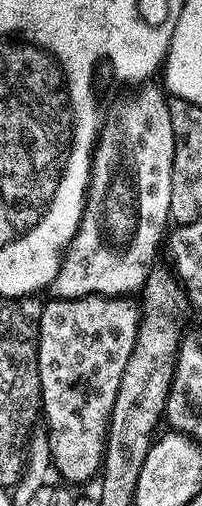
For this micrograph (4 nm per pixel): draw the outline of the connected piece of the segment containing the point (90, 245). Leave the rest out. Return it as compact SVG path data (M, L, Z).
M164 91L155 94L134 95L131 118L135 122L135 130L127 134L131 146L127 146L127 162L133 162L139 172L141 182L141 232L129 242L123 240L123 250L113 248L115 234L111 240L103 244L99 234L95 238L89 236L91 230L77 234L69 242L64 251L61 267L51 287L53 298L82 298L88 294L108 294L110 296L127 296L133 291L140 291L149 278L152 262L157 258L157 249L162 249L163 239L171 219L171 180L173 179L173 157L175 156L175 132L171 132L171 112Z

